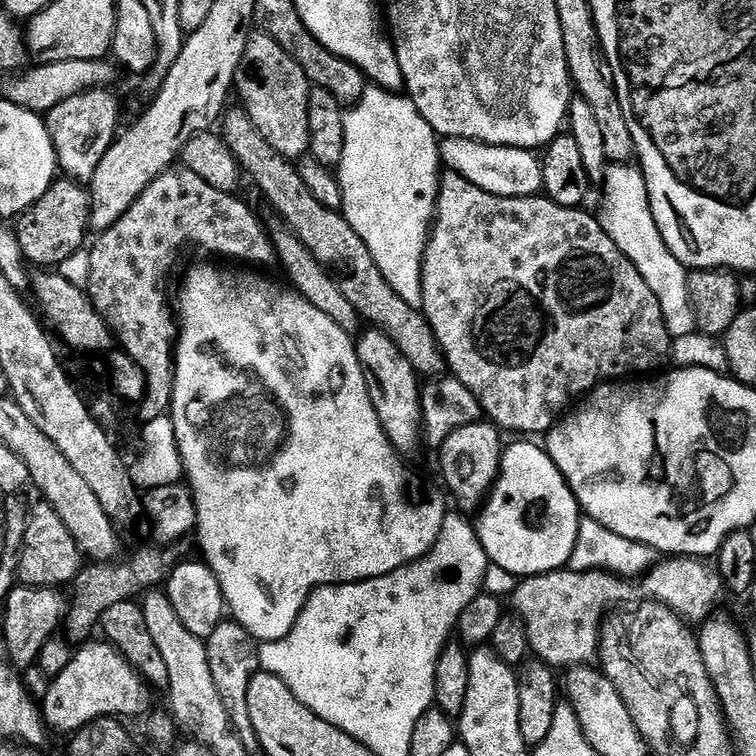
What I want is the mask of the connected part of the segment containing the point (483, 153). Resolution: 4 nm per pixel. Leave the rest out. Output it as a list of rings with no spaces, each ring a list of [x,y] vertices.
[[[447,137],[440,148],[444,168],[466,178],[474,186],[490,194],[506,198],[535,196],[544,187],[544,165],[535,151],[526,148],[507,148],[497,144],[479,144],[477,140]]]

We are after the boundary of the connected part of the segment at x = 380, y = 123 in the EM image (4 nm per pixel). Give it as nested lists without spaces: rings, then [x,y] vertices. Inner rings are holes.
[[[368,86],[364,89],[364,97],[360,103],[355,105],[344,117],[344,129],[346,130],[346,146],[342,150],[342,162],[338,169],[340,175],[340,189],[338,195],[343,204],[342,215],[350,222],[352,229],[358,234],[358,238],[362,238],[362,242],[366,242],[366,250],[370,250],[370,254],[374,258],[374,262],[378,266],[378,270],[382,270],[382,274],[386,278],[386,282],[390,282],[390,286],[394,286],[394,290],[398,294],[398,298],[402,298],[402,302],[406,302],[410,306],[420,308],[424,302],[422,294],[422,266],[424,265],[424,248],[428,245],[430,229],[434,224],[436,215],[436,193],[440,187],[441,177],[436,176],[435,166],[428,161],[428,152],[424,146],[424,140],[418,133],[412,132],[404,140],[404,104],[406,108],[406,100],[403,95],[393,94],[384,91],[382,88]]]

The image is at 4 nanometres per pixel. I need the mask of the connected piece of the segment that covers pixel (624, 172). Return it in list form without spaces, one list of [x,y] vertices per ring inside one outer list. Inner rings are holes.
[[[612,166],[604,176],[604,216],[602,223],[609,238],[634,262],[638,274],[646,278],[646,286],[654,290],[662,306],[664,325],[672,337],[685,336],[697,331],[692,305],[688,301],[689,269],[666,246],[658,226],[654,222],[652,207],[648,201],[648,187],[644,173],[636,166]]]

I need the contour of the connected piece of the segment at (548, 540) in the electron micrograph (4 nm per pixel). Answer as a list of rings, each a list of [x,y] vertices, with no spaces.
[[[508,444],[500,457],[500,475],[483,505],[480,541],[489,561],[515,578],[559,572],[574,554],[582,509],[543,447]]]

